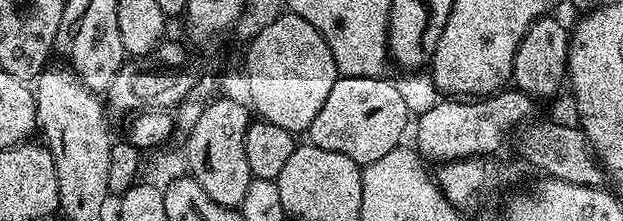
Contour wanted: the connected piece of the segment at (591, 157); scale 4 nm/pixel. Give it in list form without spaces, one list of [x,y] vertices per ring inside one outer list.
[[[531,120],[517,130],[518,153],[548,177],[564,179],[573,185],[601,186],[607,180],[606,170],[598,161],[590,140],[582,134],[577,124],[561,125],[558,121]]]

